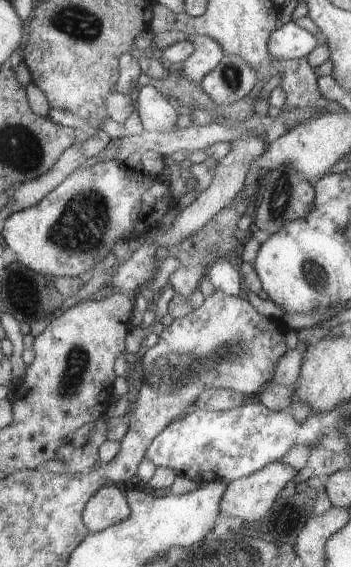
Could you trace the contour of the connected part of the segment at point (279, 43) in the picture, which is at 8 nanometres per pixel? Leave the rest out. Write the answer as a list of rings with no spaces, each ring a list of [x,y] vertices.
[[[295,21],[285,22],[277,27],[277,30],[273,30],[272,36],[269,37],[269,54],[283,61],[307,57],[319,42],[315,37],[311,36],[310,32],[305,32],[303,28],[299,28]]]

